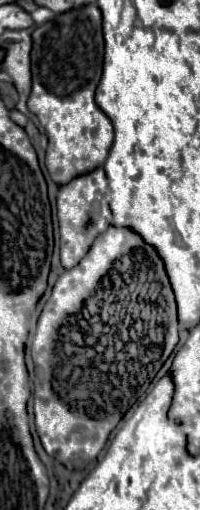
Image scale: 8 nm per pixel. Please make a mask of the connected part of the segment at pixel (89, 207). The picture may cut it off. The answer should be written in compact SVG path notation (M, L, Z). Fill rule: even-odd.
M95 168L87 174L63 184L57 194L57 216L60 230L60 261L63 268L73 268L87 254L91 242L105 232L111 222L109 208L109 182L103 168Z

